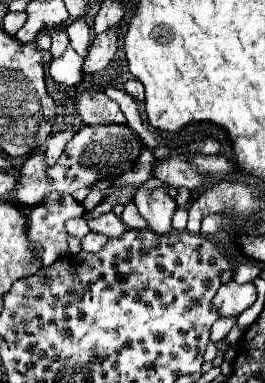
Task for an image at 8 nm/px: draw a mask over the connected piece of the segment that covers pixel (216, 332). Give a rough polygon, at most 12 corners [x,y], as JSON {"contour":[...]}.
{"contour":[[237,317],[219,318],[211,328],[211,341],[222,340]]}

